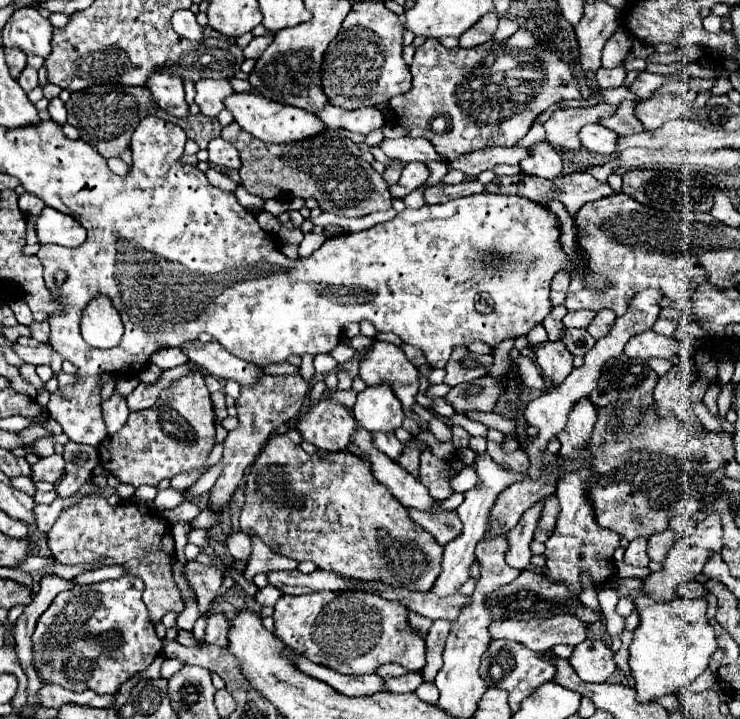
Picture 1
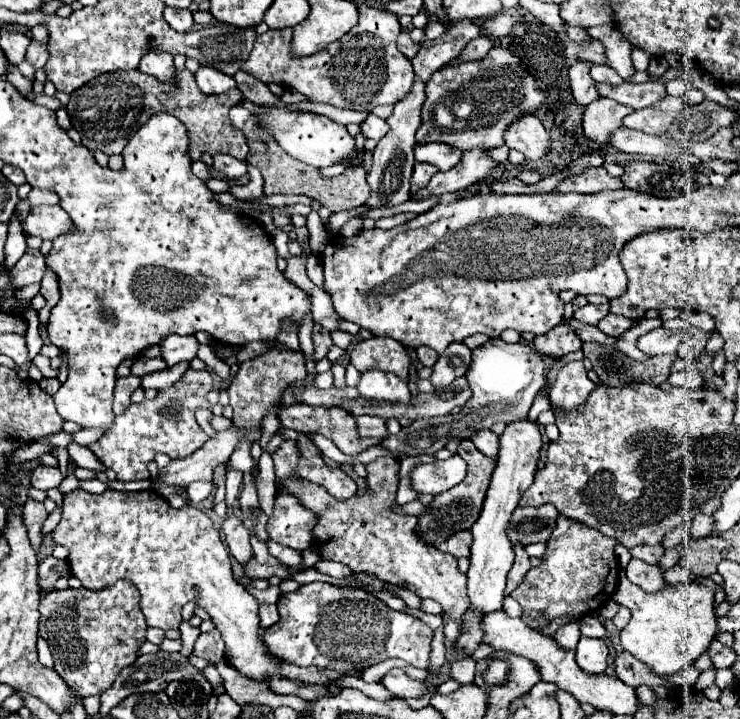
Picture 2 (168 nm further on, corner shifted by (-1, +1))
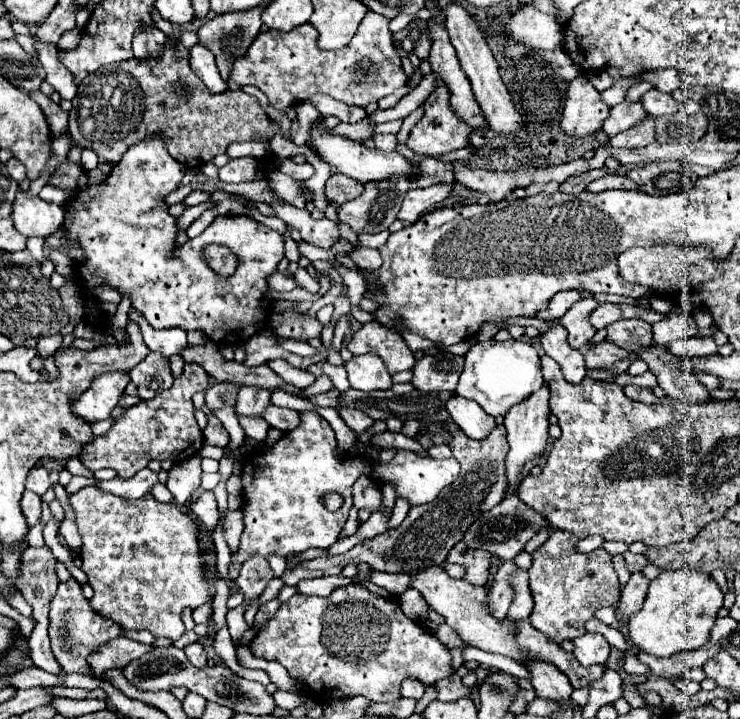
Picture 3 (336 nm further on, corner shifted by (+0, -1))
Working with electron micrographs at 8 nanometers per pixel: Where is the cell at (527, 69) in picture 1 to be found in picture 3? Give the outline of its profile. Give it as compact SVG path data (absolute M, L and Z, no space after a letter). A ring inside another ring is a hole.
M438 86L436 92L426 100L424 104L424 116L422 120L414 126L414 130L410 132L410 138L406 142L406 146L416 152L416 154L428 154L428 156L444 156L452 150L464 148L468 144L468 136L472 134L472 128L466 126L466 122L460 122L460 118L456 118L456 114L450 110L450 102L448 102L448 88Z

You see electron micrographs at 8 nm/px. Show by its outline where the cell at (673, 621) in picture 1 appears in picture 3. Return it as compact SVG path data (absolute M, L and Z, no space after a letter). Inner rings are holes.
M692 568L666 570L650 582L642 610L628 622L628 640L642 652L668 658L682 650L696 650L708 642L710 628L724 602L724 594L712 574Z

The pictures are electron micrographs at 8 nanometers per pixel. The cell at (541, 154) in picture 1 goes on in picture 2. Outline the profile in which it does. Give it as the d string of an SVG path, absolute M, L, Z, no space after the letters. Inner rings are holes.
M525 116L509 126L505 132L505 144L525 154L527 160L537 162L549 154L551 140L537 116Z

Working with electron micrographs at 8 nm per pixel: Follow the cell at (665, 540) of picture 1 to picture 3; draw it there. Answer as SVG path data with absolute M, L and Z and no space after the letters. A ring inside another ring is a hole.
M624 552L624 560L626 560L626 566L628 566L630 574L640 572L640 570L642 570L642 568L648 564L648 560L646 560L646 556L644 556L644 554L632 554L632 552Z

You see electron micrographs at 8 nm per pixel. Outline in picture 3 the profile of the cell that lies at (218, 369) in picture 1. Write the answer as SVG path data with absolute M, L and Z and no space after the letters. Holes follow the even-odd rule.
M130 308L128 320L132 320L132 322L138 324L140 332L142 332L142 338L144 338L144 344L152 352L160 352L162 356L172 356L172 354L180 354L186 348L186 344L188 344L184 330L180 330L180 328L156 330L156 328L152 328L152 326L146 324L146 318L140 316L138 310Z

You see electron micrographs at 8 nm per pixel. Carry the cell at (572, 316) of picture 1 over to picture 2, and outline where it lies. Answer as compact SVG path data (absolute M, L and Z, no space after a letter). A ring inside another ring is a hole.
M585 304L583 308L579 308L573 318L583 322L583 324L597 324L597 320L601 320L603 316L609 314L609 304L603 306L593 306L593 304Z

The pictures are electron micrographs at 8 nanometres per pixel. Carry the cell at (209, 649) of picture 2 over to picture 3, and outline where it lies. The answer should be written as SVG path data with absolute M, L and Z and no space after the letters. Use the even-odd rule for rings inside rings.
M198 642L188 644L188 646L184 648L184 652L186 652L188 662L192 662L192 666L196 666L196 668L204 668L204 666L206 666L208 656L206 656L206 648L204 648L202 644L198 644Z

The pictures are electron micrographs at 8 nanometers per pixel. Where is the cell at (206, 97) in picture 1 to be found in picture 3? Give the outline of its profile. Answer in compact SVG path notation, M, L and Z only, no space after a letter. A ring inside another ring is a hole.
M196 44L190 48L190 68L208 86L208 90L224 92L228 88L228 84L218 74L216 60L212 58L212 52L206 46Z

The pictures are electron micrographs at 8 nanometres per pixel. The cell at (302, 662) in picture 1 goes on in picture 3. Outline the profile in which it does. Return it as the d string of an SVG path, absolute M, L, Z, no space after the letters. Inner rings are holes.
M452 674L452 676L436 682L436 690L438 690L440 702L454 702L454 700L460 700L464 696L470 696L470 692L472 692L472 688L462 684L462 678L458 674Z

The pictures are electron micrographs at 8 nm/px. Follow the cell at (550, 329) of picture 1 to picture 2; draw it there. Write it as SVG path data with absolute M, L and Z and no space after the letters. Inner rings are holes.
M569 318L569 320L563 320L565 324L569 324L575 332L577 332L577 336L583 340L583 342L601 342L601 344L605 344L605 346L613 346L613 342L615 342L615 338L609 338L609 336L605 336L603 332L599 332L599 328L597 326L587 326L587 324L581 324L581 322L577 322L575 318Z

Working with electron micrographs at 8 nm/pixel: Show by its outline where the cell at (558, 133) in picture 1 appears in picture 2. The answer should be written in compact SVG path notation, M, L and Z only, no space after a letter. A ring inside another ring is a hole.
M599 98L593 104L589 104L583 112L583 134L585 138L603 144L613 130L617 130L627 114L631 114L633 108L619 104L609 98Z

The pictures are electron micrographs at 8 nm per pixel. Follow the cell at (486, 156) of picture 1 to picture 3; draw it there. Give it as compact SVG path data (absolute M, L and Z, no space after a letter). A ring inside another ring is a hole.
M436 184L430 188L408 190L402 202L402 210L398 212L398 220L414 224L428 208L444 202L450 196L450 190L452 190L452 184Z

